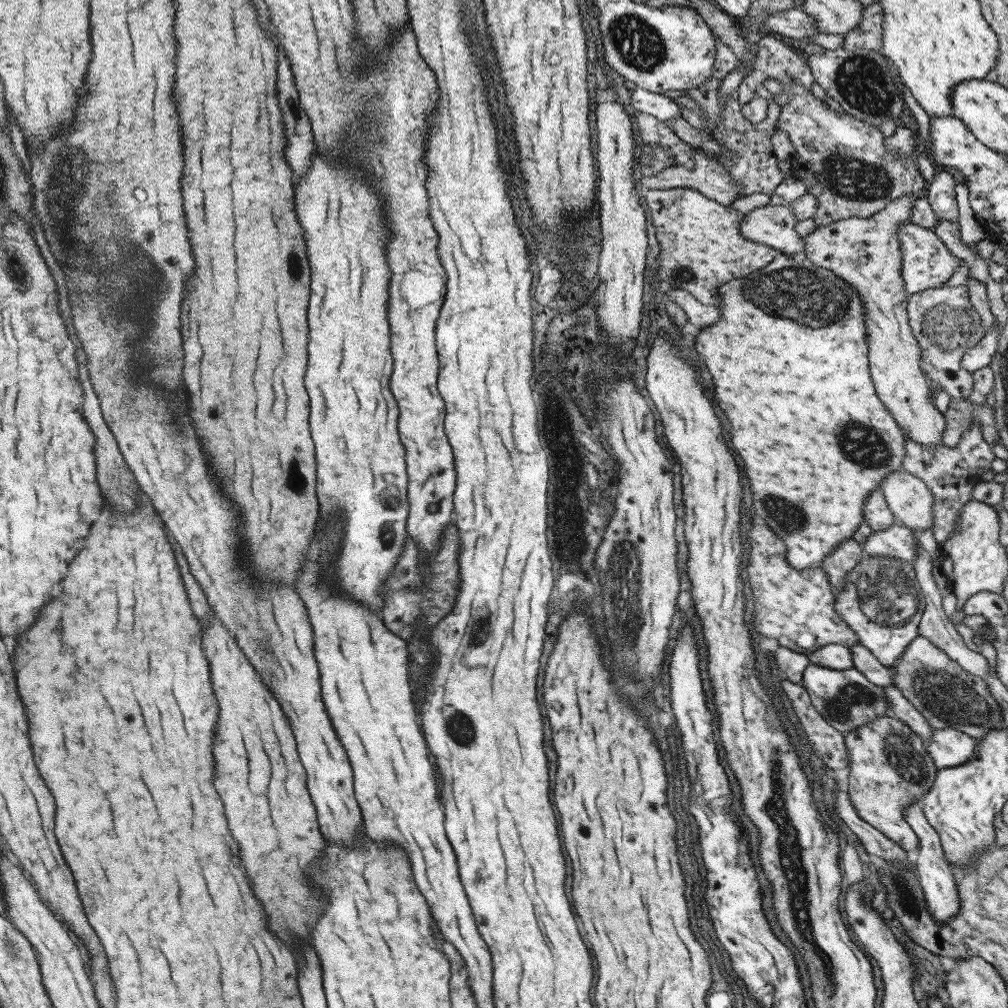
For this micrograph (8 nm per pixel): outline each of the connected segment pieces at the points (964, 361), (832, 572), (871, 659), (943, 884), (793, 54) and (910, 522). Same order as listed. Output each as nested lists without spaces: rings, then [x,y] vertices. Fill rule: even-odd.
[[[995,318],[990,328],[975,345],[962,354],[960,365],[963,370],[968,370],[972,373],[977,369],[987,367],[991,363],[990,360],[997,348],[997,341],[1000,335]]]
[[[851,537],[842,540],[837,546],[823,557],[820,568],[824,571],[829,582],[829,588],[835,593],[844,585],[848,572],[863,558],[860,544]]]
[[[853,643],[848,649],[852,656],[853,667],[869,682],[881,688],[892,685],[890,669],[883,666],[861,643]]]
[[[913,801],[902,810],[903,820],[918,838],[917,848],[913,855],[916,877],[922,888],[926,909],[938,923],[948,921],[958,911],[958,894],[953,882],[953,873],[944,858],[944,852],[935,829],[926,821],[921,802]]]
[[[769,32],[763,34],[759,42],[757,42],[756,59],[753,68],[745,75],[741,84],[736,88],[735,97],[741,105],[756,96],[754,93],[755,87],[759,86],[766,78],[774,78],[782,82],[782,90],[777,96],[772,97],[773,101],[779,106],[783,106],[787,102],[788,88],[793,81],[797,81],[806,89],[814,81],[802,52],[792,48],[790,44],[785,44],[784,38]]]
[[[897,469],[880,480],[878,490],[898,524],[917,534],[931,529],[933,497],[922,480]]]

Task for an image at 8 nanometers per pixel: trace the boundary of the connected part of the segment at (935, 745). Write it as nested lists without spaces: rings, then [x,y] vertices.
[[[943,727],[943,730],[933,729],[925,748],[936,768],[949,769],[975,758],[977,740],[963,732]]]

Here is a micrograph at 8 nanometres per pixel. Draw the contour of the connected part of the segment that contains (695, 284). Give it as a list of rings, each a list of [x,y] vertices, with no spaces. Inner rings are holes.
[[[669,188],[667,190],[643,191],[643,206],[648,213],[649,235],[656,239],[659,247],[657,280],[666,282],[675,290],[688,292],[703,305],[721,306],[718,286],[737,278],[747,277],[751,272],[760,270],[773,261],[779,253],[774,248],[745,240],[738,231],[743,213],[733,211],[696,190],[690,188]]]

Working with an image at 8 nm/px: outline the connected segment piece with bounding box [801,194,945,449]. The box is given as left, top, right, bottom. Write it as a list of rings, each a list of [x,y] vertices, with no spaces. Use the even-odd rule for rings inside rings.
[[[905,194],[897,200],[891,201],[883,210],[872,214],[869,218],[849,217],[835,222],[817,225],[813,231],[803,239],[801,258],[818,268],[823,268],[845,281],[857,293],[863,302],[865,316],[864,337],[867,349],[868,371],[875,390],[875,395],[889,411],[893,420],[915,442],[930,449],[943,446],[940,434],[944,432],[945,419],[941,412],[933,406],[930,395],[932,387],[923,371],[919,368],[920,349],[908,326],[906,316],[906,296],[901,281],[901,244],[897,243],[896,230],[901,223],[909,221],[909,209],[912,202],[919,198],[919,194]]]

